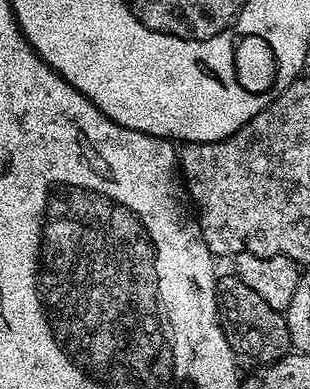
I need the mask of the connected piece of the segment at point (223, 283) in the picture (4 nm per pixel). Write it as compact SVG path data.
M228 272L216 279L215 302L218 306L219 322L222 326L226 341L234 350L238 359L253 362L252 365L262 366L279 360L290 349L286 315L277 308L269 306L239 276Z

